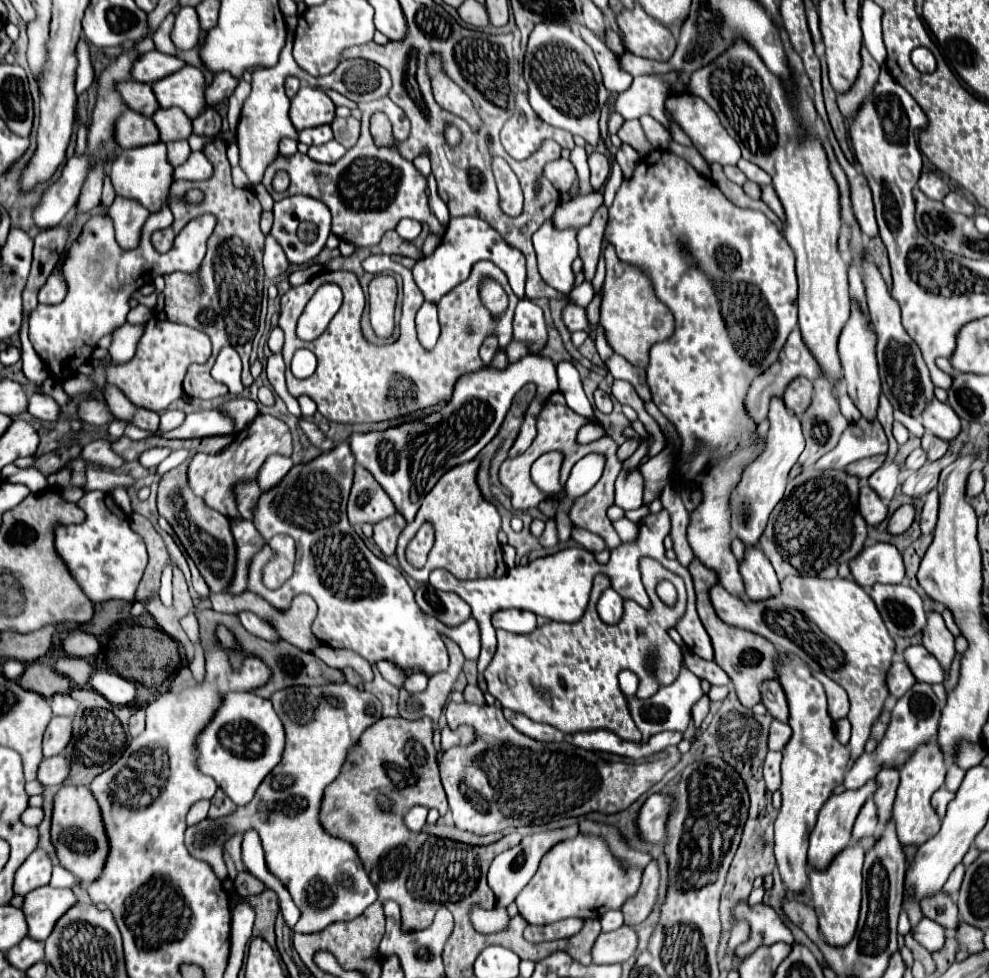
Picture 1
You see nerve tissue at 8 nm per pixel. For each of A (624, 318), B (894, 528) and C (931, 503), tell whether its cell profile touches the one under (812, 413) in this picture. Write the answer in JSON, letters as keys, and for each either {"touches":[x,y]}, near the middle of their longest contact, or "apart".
{"A":"apart","B":"apart","C":"apart"}

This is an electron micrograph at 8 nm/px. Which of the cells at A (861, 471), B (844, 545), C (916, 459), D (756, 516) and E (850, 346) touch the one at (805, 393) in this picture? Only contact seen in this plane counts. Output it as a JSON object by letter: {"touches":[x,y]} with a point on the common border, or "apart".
{"A":"apart","B":"apart","C":"apart","D":{"touches":[788,409]},"E":"apart"}

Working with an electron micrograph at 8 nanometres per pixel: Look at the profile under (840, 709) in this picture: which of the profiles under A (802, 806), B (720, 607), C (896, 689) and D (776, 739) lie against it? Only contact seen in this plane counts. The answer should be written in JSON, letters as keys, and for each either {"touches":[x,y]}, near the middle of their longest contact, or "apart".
{"A":{"touches":[825,695]},"B":{"touches":[840,686]},"C":"apart","D":"apart"}

